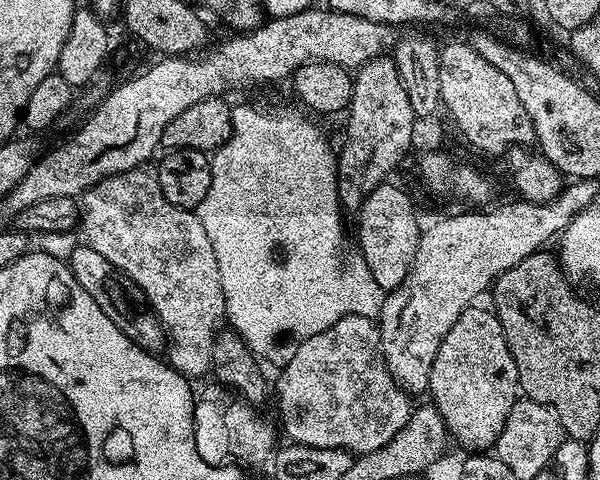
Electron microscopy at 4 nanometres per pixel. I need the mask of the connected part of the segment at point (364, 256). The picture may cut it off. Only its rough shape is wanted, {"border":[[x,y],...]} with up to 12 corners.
{"border":[[376,186],[356,213],[361,260],[393,292],[416,258],[414,200]]}

